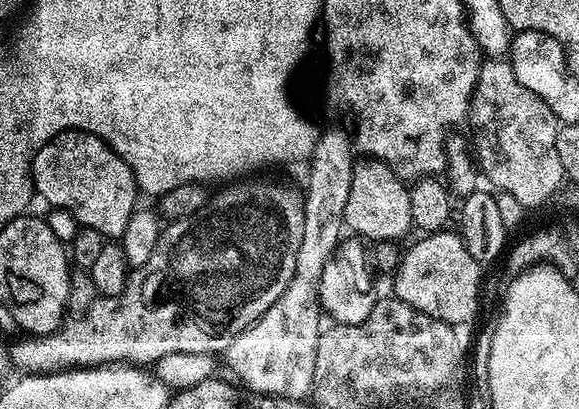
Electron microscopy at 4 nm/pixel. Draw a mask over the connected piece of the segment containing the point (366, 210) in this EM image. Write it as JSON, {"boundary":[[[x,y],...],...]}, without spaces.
{"boundary":[[[362,158],[355,163],[352,170],[352,190],[348,190],[348,206],[344,206],[344,224],[359,237],[367,236],[370,242],[381,240],[401,241],[401,236],[412,228],[412,202],[407,181],[391,165],[383,160]]]}

